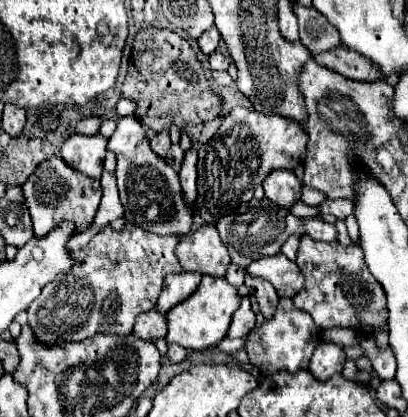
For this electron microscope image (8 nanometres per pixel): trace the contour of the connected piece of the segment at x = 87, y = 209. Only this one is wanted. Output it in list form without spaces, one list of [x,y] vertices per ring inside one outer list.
[[[60,158],[44,160],[24,182],[22,190],[36,236],[44,236],[44,232],[50,232],[56,224],[60,224],[60,220],[72,220],[74,224],[80,224],[80,232],[86,230],[92,224],[102,198],[102,188],[98,180],[80,176],[80,172],[72,172],[72,168],[68,168],[68,164],[64,164],[64,160]]]

